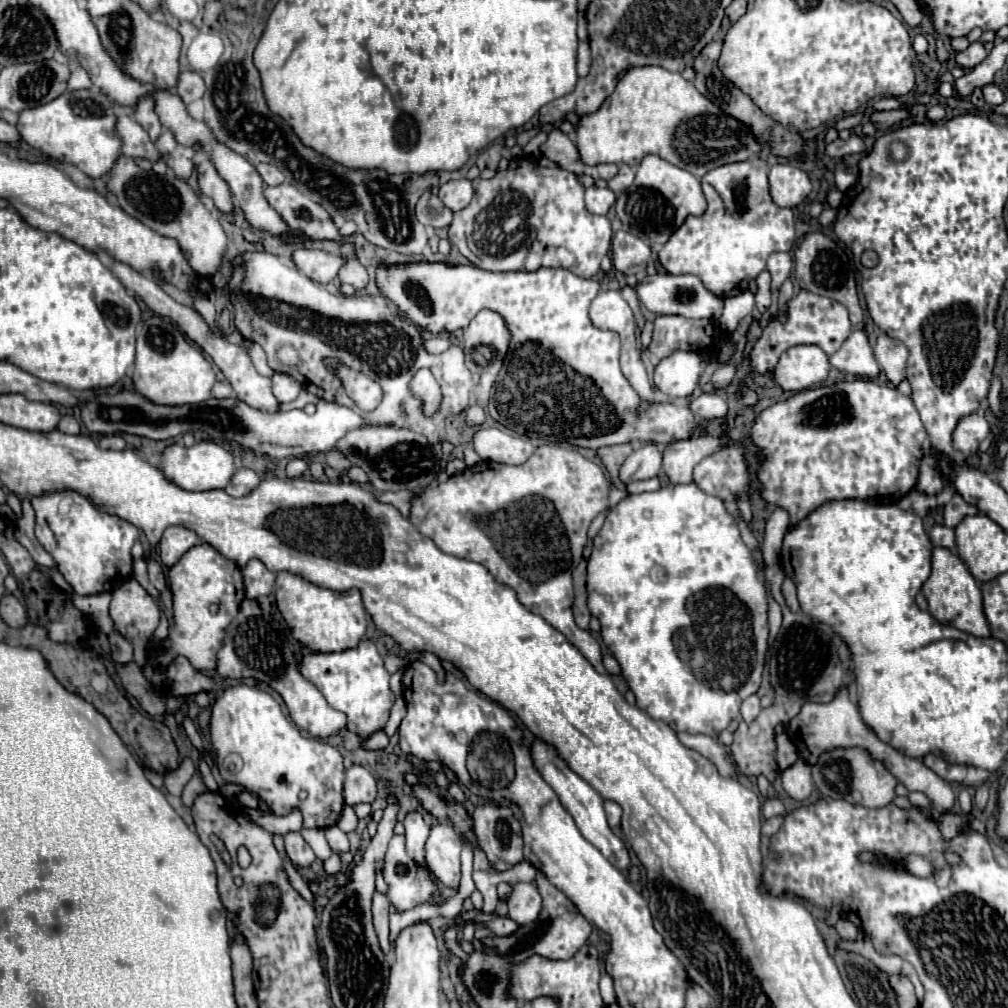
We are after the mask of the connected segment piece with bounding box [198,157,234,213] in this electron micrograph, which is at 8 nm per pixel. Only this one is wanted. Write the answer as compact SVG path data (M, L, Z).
M208 157L200 159L200 163L198 163L198 183L200 183L202 195L208 195L222 213L232 213L234 211L230 187L218 175L218 171L214 169L214 163Z

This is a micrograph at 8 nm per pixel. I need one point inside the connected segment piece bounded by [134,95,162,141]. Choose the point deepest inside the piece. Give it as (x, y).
(145, 114)

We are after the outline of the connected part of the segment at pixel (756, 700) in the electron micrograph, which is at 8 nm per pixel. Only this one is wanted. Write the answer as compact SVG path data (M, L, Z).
M750 695L750 697L742 703L740 711L742 711L742 719L744 719L746 723L754 721L754 719L758 717L758 713L762 711L762 707L760 707L760 697L758 697L758 695Z

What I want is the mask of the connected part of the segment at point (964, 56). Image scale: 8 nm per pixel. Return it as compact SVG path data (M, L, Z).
M970 43L968 49L956 53L956 63L964 69L972 69L974 65L982 63L988 57L988 51L984 49L982 43Z

